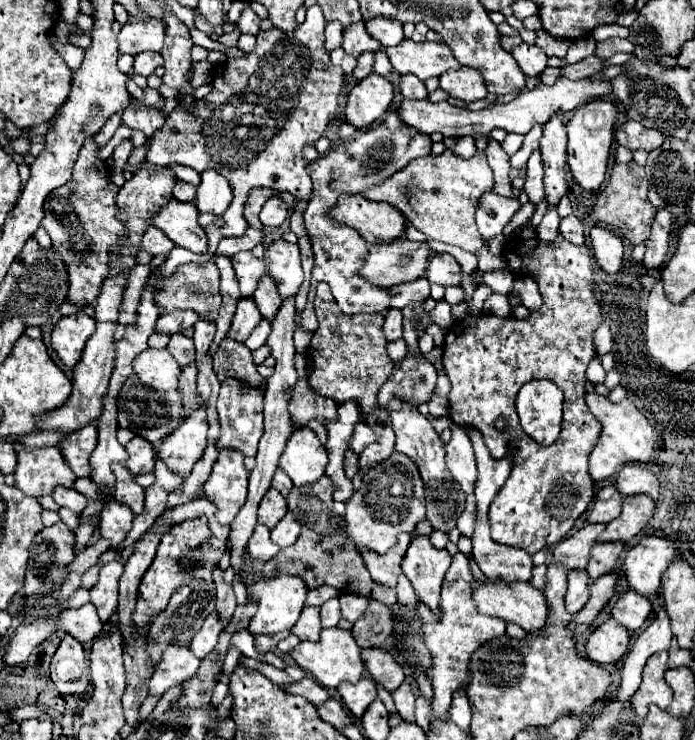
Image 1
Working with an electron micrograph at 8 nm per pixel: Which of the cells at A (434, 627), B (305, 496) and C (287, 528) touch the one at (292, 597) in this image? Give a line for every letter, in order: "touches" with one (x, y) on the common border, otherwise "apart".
A: apart
B: touches (296, 575)
C: apart

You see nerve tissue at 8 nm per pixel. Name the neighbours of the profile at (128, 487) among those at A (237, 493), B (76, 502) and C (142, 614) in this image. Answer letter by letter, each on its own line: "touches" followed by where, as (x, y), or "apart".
A: apart
B: apart
C: apart

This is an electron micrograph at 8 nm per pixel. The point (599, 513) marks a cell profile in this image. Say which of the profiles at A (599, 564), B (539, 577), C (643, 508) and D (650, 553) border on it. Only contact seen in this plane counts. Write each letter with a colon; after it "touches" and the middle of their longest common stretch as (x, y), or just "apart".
A: apart
B: apart
C: touches (618, 514)
D: apart

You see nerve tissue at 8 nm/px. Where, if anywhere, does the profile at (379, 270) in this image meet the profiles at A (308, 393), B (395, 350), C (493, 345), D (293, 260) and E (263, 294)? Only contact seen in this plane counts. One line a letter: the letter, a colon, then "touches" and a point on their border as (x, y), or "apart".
A: apart
B: apart
C: apart
D: apart
E: apart

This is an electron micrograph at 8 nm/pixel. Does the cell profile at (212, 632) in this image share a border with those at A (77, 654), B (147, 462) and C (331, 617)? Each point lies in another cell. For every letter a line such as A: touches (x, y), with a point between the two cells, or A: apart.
A: apart
B: apart
C: apart

